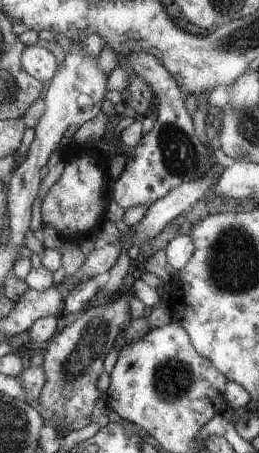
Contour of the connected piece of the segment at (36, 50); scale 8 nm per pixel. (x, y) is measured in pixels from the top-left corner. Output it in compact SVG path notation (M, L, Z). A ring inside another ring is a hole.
M39 44L26 46L21 55L24 71L48 85L57 72L56 57L46 47Z

